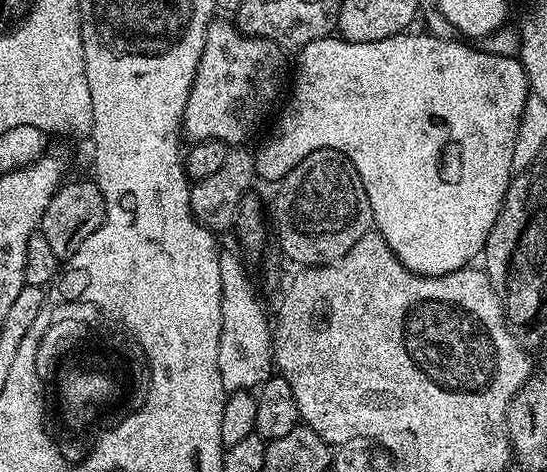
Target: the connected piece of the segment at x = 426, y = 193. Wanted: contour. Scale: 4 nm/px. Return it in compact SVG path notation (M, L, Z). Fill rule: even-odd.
M404 31L395 37L381 39L373 43L353 43L344 41L338 35L317 39L309 43L297 53L299 66L295 69L295 86L291 89L291 98L279 118L274 118L275 126L271 134L263 141L259 153L254 154L255 171L260 178L278 183L283 180L301 159L313 155L313 151L332 149L345 155L353 163L357 175L361 175L361 183L369 195L369 207L373 211L374 228L385 239L385 243L397 255L397 259L412 273L420 273L423 277L440 277L458 269L468 268L475 256L484 252L487 236L497 223L497 215L503 206L507 189L513 180L513 143L517 143L517 127L521 123L521 111L525 107L525 99L529 95L527 73L523 70L523 62L518 56L502 57L499 53L486 53L483 49L474 49L474 44L459 41L446 41L443 37L426 37L416 31Z

